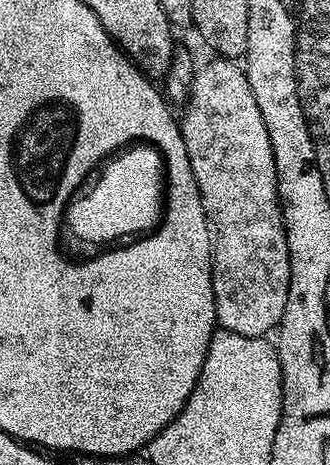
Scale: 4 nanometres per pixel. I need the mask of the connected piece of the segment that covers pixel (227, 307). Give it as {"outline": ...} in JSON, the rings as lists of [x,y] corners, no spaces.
{"outline":[[[230,58],[212,59],[208,66],[196,69],[185,101],[187,111],[183,118],[181,114],[181,129],[213,235],[215,321],[229,332],[262,338],[282,320],[291,283],[275,157],[246,69]]]}

